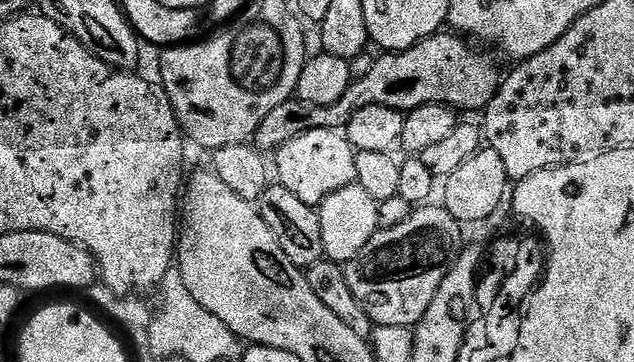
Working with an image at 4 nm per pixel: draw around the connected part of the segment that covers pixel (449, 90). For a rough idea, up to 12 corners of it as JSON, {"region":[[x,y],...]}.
{"region":[[439,32],[383,53],[341,100],[268,112],[267,152],[310,130],[341,131],[369,106],[485,111],[500,74]]}

